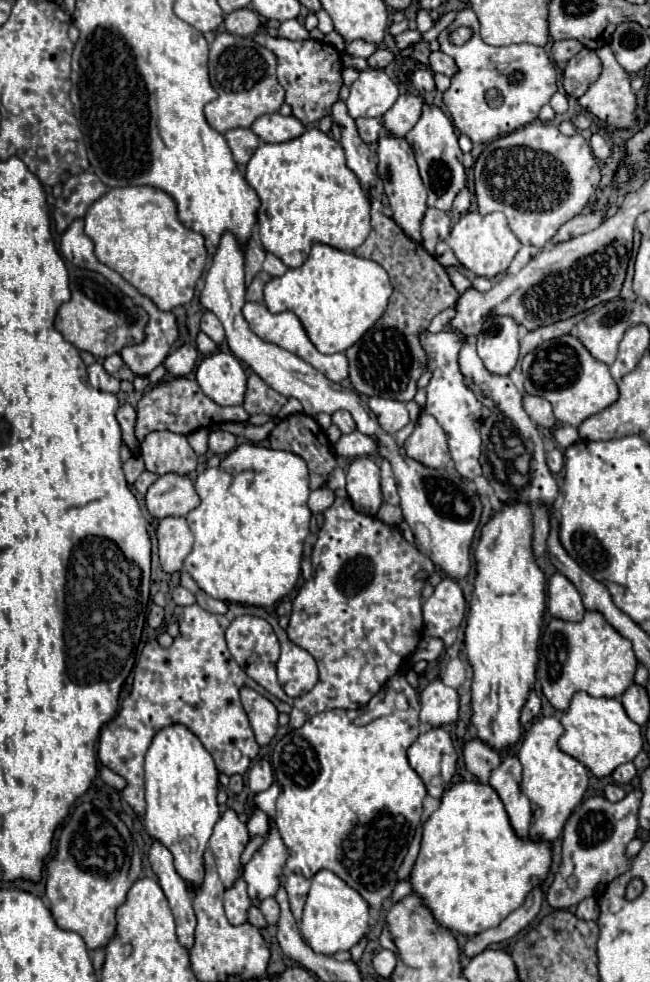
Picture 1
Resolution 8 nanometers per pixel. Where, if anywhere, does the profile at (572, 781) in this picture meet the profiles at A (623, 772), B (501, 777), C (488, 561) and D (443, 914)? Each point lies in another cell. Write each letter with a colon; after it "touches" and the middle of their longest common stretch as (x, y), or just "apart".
A: apart
B: touches (524, 793)
C: touches (521, 738)
D: touches (539, 841)

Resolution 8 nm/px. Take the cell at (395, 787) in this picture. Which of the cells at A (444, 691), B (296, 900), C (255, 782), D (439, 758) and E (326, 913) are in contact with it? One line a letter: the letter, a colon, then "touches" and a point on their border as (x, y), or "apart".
A: touches (420, 708)
B: touches (299, 873)
C: touches (271, 769)
D: touches (413, 768)
E: touches (345, 883)

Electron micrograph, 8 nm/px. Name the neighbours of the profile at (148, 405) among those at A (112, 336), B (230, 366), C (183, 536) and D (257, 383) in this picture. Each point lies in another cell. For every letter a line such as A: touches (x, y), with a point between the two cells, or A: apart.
A: apart
B: touches (212, 399)
C: apart
D: touches (245, 409)

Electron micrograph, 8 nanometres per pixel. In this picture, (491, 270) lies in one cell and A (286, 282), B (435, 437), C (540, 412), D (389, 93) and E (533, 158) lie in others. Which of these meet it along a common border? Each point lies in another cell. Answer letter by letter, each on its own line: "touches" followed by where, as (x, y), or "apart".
A: apart
B: apart
C: apart
D: apart
E: touches (506, 220)

